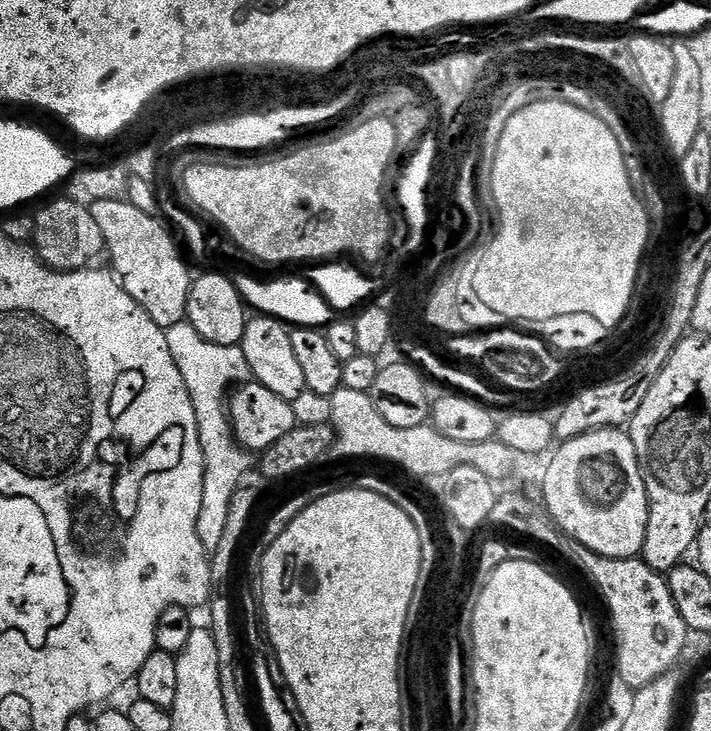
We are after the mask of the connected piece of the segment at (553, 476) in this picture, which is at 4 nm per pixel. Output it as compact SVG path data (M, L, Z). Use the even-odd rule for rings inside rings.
M599 428L573 440L565 440L559 447L552 452L550 470L546 470L546 482L542 486L542 504L548 515L555 520L565 537L598 554L619 560L639 557L646 542L648 499L631 435L619 428Z

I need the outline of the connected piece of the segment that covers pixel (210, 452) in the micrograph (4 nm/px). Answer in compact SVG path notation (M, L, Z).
M185 320L166 330L167 345L174 364L182 373L182 380L190 393L198 421L199 441L204 460L202 509L198 516L198 536L209 554L218 550L225 533L226 519L229 517L230 499L243 483L242 477L250 468L251 455L240 447L232 432L231 419L227 413L226 401L230 384L247 383L251 379L249 362L239 345L218 346L207 342L194 326Z

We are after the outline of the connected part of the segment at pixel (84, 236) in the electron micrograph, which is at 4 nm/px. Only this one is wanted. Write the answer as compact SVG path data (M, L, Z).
M67 198L52 200L45 208L34 212L36 225L31 243L34 251L49 268L57 272L80 272L95 265L105 251L104 239L99 229L100 221L87 204L79 204Z

